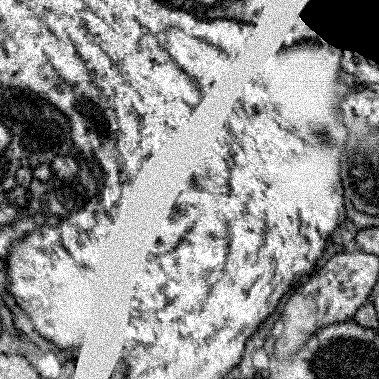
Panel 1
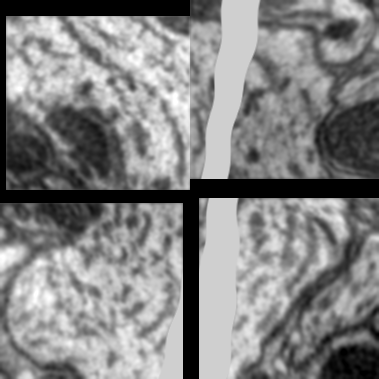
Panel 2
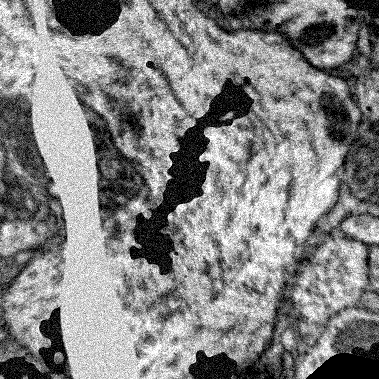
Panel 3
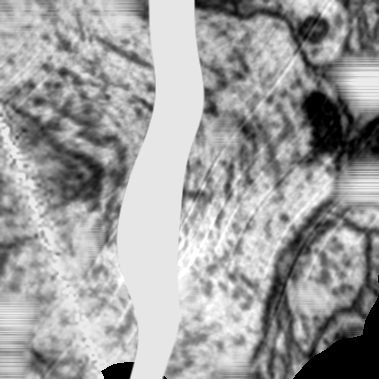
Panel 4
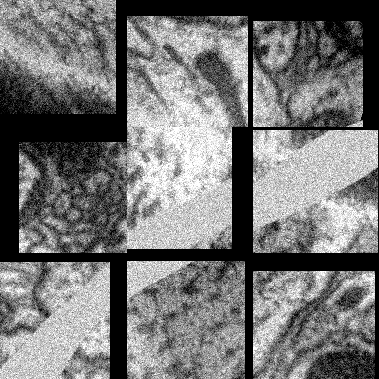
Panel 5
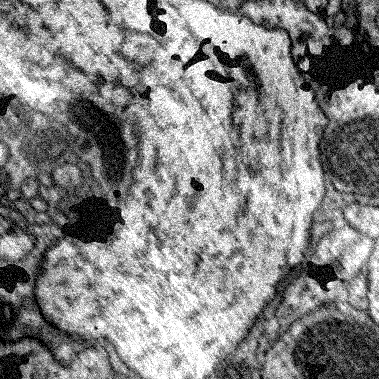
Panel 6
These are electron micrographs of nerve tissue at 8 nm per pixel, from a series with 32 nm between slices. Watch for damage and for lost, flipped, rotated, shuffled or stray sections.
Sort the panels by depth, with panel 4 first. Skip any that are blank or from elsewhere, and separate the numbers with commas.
4, 3, 1, 2, 6, 5

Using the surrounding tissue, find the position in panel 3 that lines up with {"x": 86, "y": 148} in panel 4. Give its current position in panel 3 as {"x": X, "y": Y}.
{"x": 133, "y": 154}

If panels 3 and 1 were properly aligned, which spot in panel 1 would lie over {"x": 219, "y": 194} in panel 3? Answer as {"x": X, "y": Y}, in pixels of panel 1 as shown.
{"x": 223, "y": 201}

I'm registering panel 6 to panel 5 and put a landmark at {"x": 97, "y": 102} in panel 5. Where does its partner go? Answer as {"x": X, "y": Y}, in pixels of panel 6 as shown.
{"x": 100, "y": 123}

